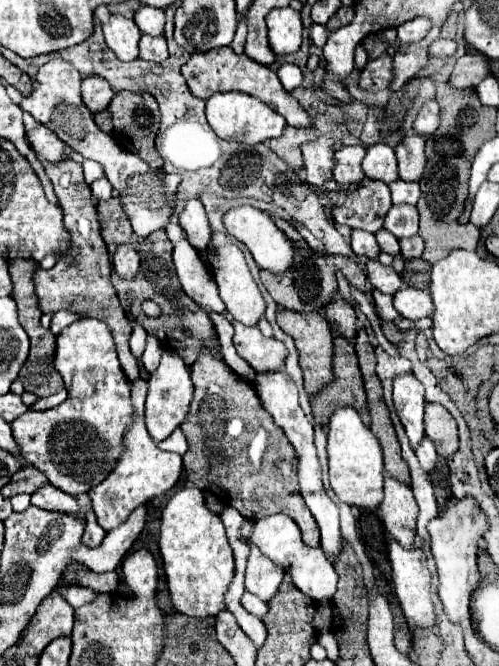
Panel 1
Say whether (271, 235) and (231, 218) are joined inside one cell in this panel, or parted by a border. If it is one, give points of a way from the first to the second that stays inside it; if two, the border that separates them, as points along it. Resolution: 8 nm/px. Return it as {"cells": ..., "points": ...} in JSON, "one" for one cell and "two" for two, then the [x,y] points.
{"cells":"one","points":[[251,227]]}

